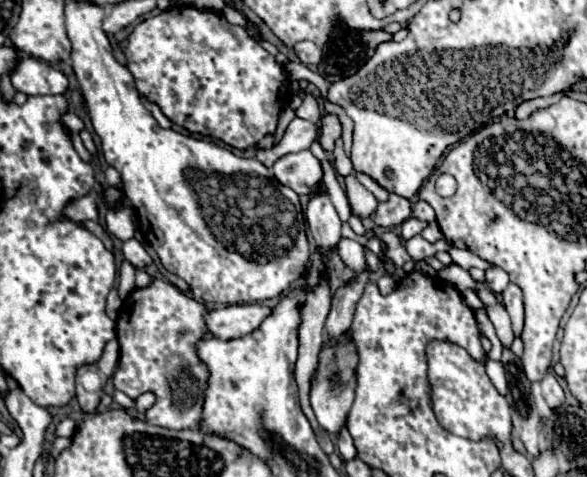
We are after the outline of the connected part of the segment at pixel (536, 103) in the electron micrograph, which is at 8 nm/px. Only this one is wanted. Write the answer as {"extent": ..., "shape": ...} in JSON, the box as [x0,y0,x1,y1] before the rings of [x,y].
{"extent":[515,97,553,119],"shape":[[[547,97],[547,99],[531,99],[531,101],[523,101],[523,103],[515,109],[515,117],[517,117],[517,119],[527,119],[533,111],[543,109],[543,107],[549,107],[551,103],[553,103],[551,97]]]}

